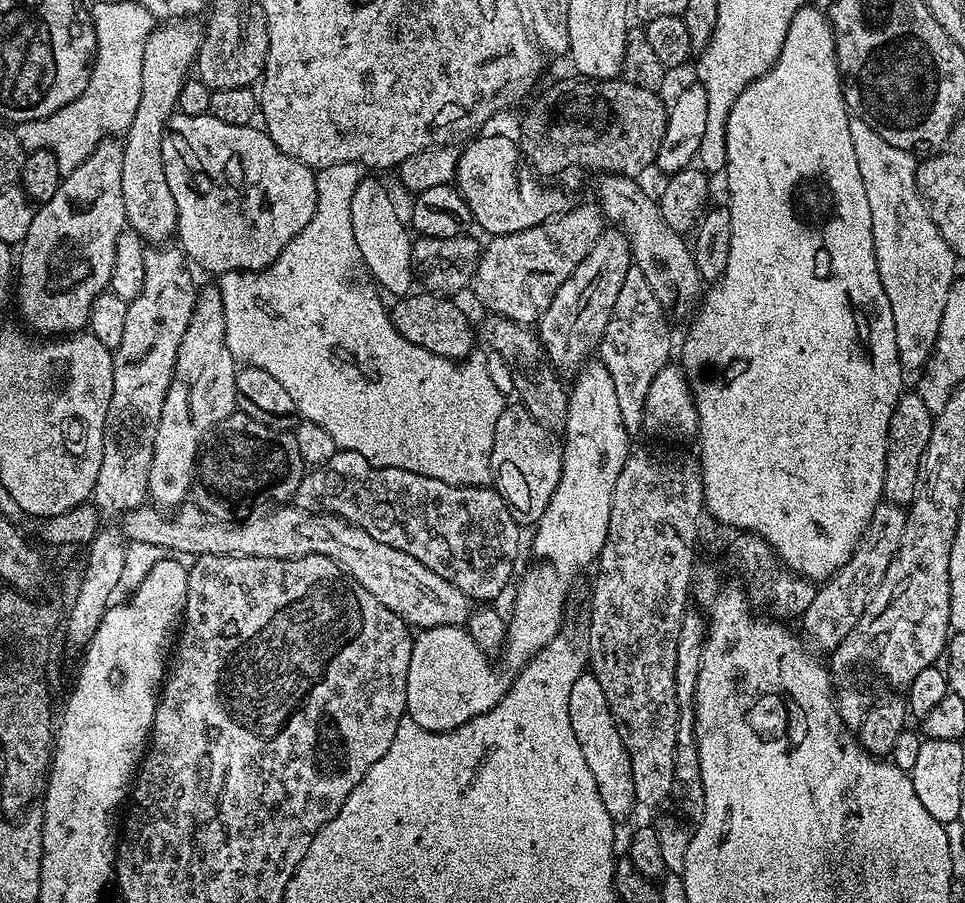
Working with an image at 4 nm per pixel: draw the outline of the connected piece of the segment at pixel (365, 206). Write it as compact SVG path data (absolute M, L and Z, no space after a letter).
M361 179L354 190L354 198L350 198L350 226L354 230L354 242L356 249L360 251L363 267L368 267L367 275L385 293L388 291L392 298L409 295L414 288L410 258L414 236L405 217L404 220L400 217L400 212L382 181Z

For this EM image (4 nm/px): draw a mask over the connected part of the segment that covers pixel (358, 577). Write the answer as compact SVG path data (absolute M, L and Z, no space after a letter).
M148 502L123 513L125 541L149 543L154 550L165 548L168 551L165 553L187 558L218 554L303 561L304 556L312 556L317 552L325 556L320 557L325 561L333 560L328 562L341 564L345 568L343 571L349 577L352 575L351 579L355 583L370 590L370 594L374 594L374 598L378 598L386 610L401 616L404 623L413 629L423 630L447 624L464 626L468 623L468 616L474 607L468 594L422 566L417 559L370 538L364 530L348 524L337 515L307 512L295 506L276 506L261 511L264 512L261 516L252 516L241 524L223 524L220 520L211 520L198 505L192 503L181 504L171 514L165 514Z

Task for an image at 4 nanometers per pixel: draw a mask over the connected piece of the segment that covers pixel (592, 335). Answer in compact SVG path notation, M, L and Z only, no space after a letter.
M616 226L605 227L598 242L590 246L590 254L578 262L574 274L558 286L550 306L538 321L538 335L543 355L557 373L575 374L589 363L588 356L600 347L606 324L613 313L614 302L625 281L626 272L634 264L627 232Z

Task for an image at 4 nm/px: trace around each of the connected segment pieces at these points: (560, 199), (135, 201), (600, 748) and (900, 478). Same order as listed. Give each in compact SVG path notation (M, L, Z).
M480 136L463 145L454 186L466 198L475 227L488 232L489 237L529 232L534 226L545 224L553 216L568 211L570 201L556 188L543 188L515 139L508 136Z
M192 18L173 20L152 29L146 42L146 54L142 54L142 94L134 110L134 122L130 122L127 132L122 136L122 202L126 206L126 224L140 235L141 240L152 246L163 245L176 236L178 206L174 202L174 194L170 194L170 182L166 182L166 166L162 162L162 138L166 131L166 122L177 111L178 90L182 90L185 80L189 79L190 69L200 53L200 43L204 41L203 27L196 23Z
M585 672L579 676L577 682L570 686L570 699L567 702L570 726L573 727L574 736L578 739L579 746L582 747L582 754L589 763L590 772L594 774L602 804L614 820L620 820L636 806L633 770L630 768L629 755L622 744L609 703L606 702L606 696L596 676L591 672Z
M905 391L892 408L888 445L886 446L886 470L884 471L884 500L890 504L911 505L920 487L920 463L926 454L926 442L930 442L930 430L934 414L922 402L920 393Z

